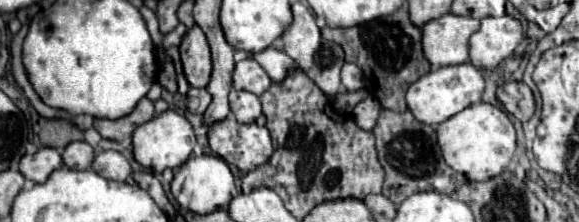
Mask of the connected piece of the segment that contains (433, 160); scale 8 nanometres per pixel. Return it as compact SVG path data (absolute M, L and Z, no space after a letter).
M381 109L379 121L373 127L373 135L377 139L379 163L385 169L383 195L391 199L395 205L403 203L409 195L417 191L437 191L437 193L451 195L459 187L455 171L449 169L441 157L441 151L435 139L435 129L431 125L417 121L411 115L411 111L397 113L397 111Z

